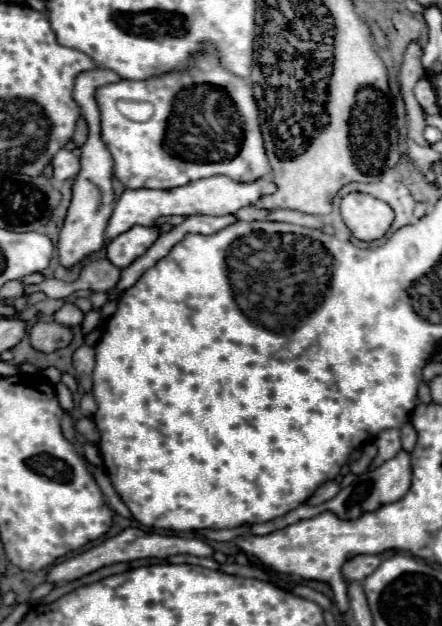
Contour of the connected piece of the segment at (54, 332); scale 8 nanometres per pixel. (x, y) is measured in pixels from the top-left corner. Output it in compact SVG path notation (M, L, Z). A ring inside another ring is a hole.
M38 321L30 329L30 343L34 349L42 353L52 353L56 349L64 349L72 341L72 329L60 325L56 321Z

